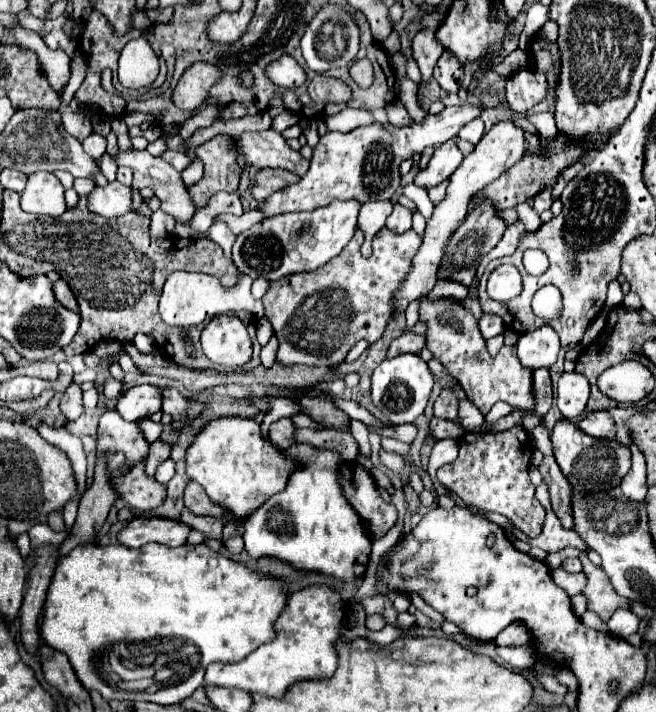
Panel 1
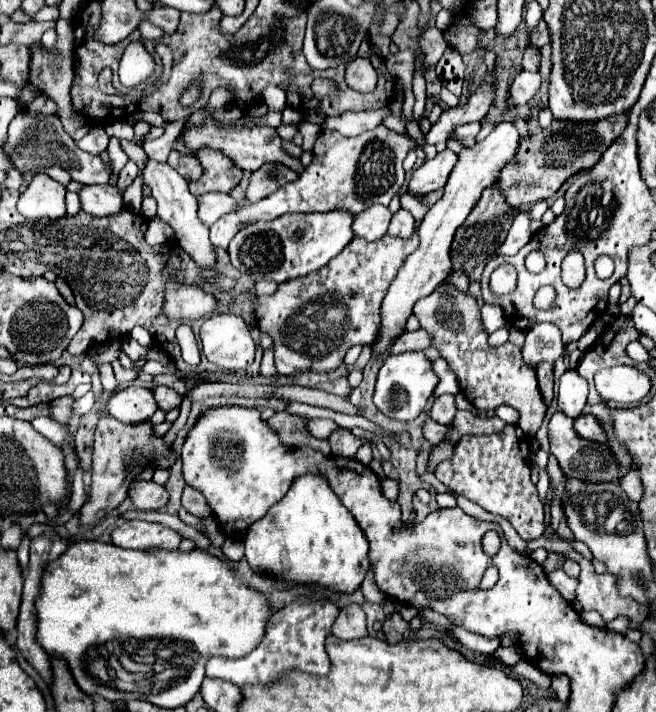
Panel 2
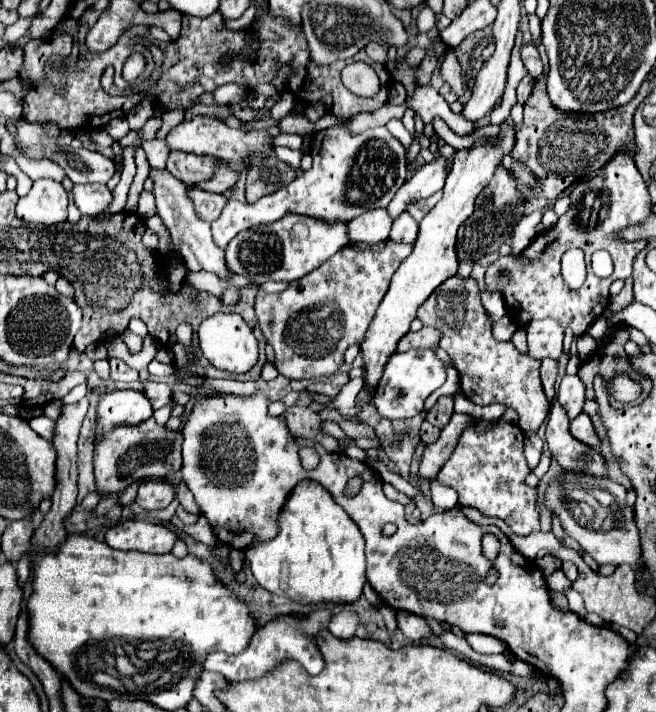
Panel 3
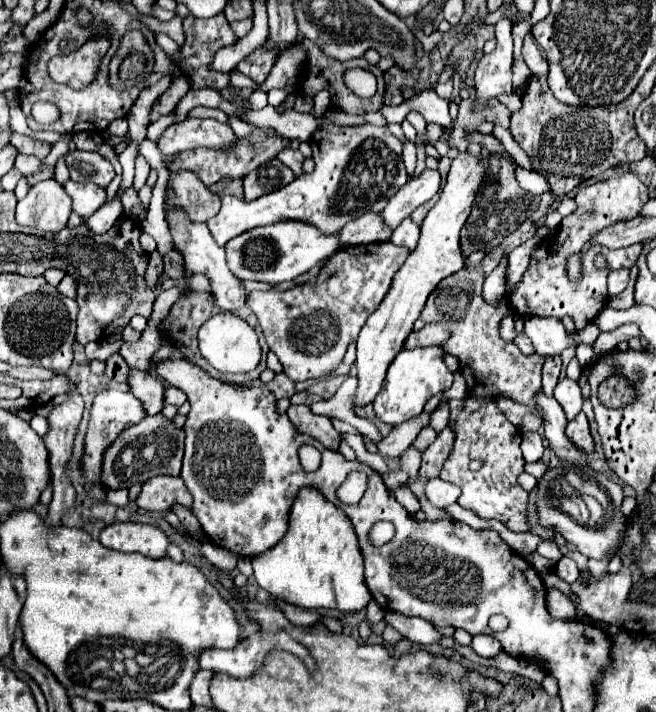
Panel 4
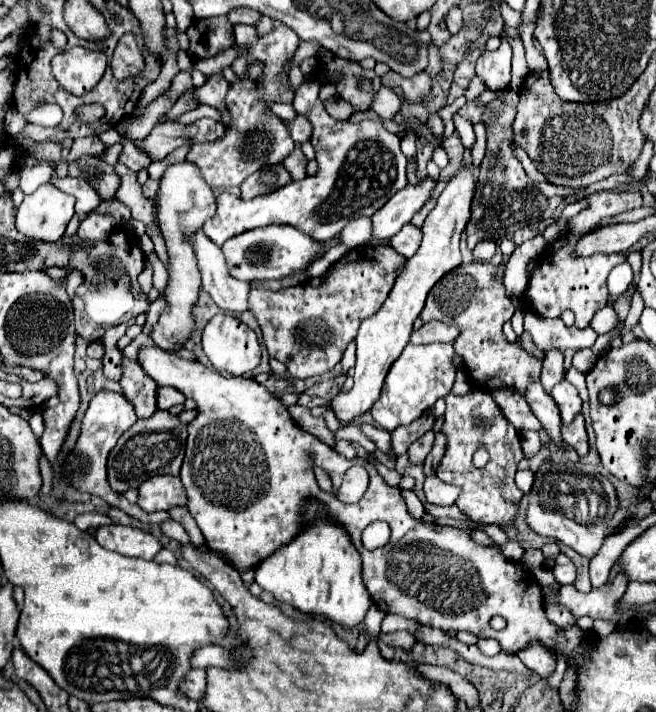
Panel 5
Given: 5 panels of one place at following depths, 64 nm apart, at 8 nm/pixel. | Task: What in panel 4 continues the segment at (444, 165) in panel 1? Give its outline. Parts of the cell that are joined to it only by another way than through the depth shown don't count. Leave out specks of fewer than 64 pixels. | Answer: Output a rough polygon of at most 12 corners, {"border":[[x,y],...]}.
{"border":[[440,172],[412,176],[382,210],[394,230],[440,190]]}

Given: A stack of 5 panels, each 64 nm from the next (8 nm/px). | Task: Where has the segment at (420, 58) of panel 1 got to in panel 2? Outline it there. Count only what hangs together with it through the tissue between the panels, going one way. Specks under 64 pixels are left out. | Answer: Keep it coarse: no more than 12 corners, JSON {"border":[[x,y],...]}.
{"border":[[426,28],[419,37],[424,66],[436,66],[446,50],[442,32]]}

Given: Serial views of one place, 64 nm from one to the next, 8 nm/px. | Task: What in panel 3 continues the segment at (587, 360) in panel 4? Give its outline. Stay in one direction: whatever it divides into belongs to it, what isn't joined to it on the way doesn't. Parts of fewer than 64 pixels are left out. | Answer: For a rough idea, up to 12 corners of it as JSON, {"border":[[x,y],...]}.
{"border":[[584,334],[578,338],[578,356],[592,356],[598,342]]}

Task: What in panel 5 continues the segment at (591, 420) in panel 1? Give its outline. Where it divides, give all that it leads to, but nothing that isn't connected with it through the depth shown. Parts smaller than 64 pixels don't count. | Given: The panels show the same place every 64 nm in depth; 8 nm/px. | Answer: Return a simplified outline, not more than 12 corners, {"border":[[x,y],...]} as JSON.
{"border":[[584,416],[562,426],[562,438],[580,458],[588,454]]}

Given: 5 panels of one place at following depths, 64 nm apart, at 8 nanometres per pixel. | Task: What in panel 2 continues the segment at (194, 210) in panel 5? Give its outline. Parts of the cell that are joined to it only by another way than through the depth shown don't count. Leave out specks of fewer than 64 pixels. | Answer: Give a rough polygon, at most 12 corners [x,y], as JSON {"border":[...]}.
{"border":[[224,192],[198,198],[200,222],[209,227],[234,212],[238,202]]}

